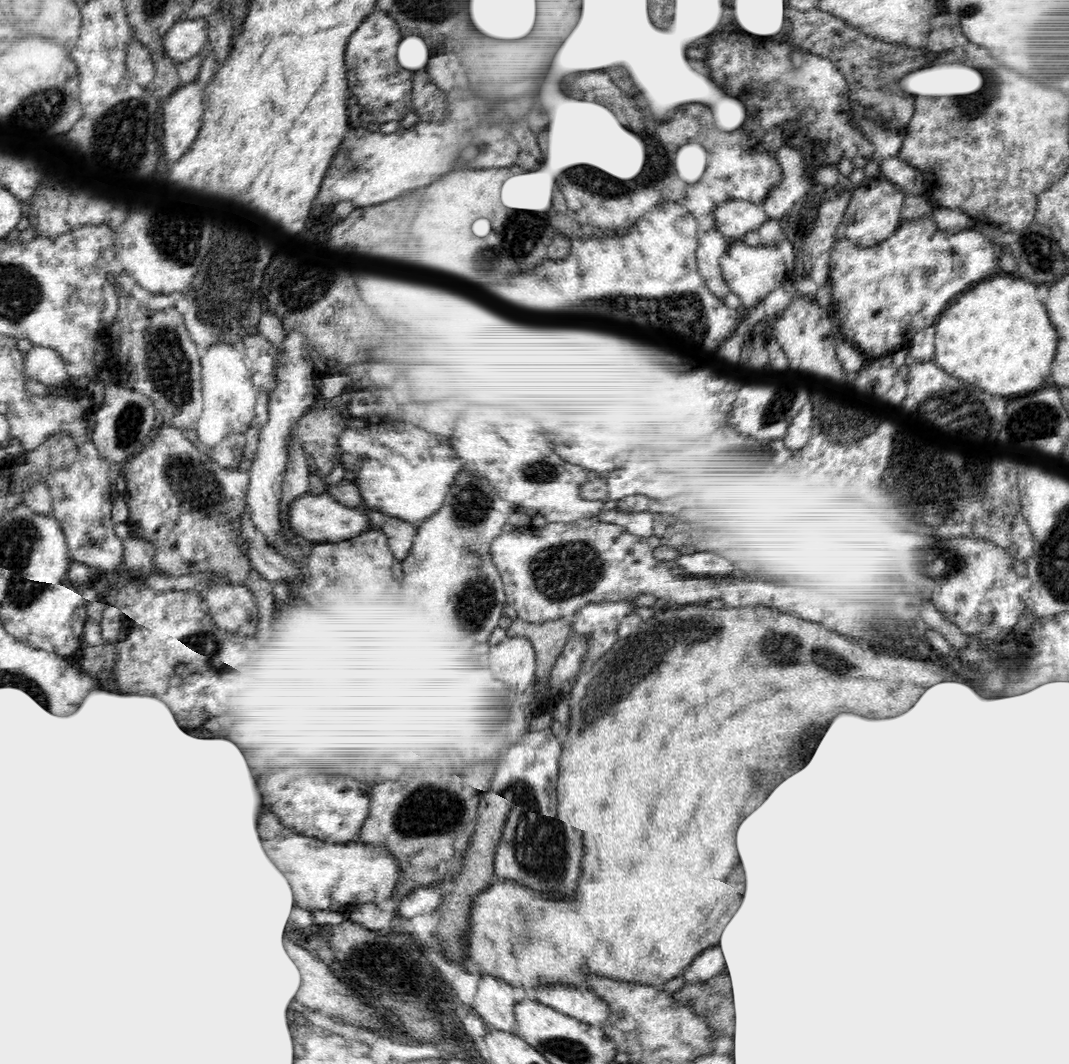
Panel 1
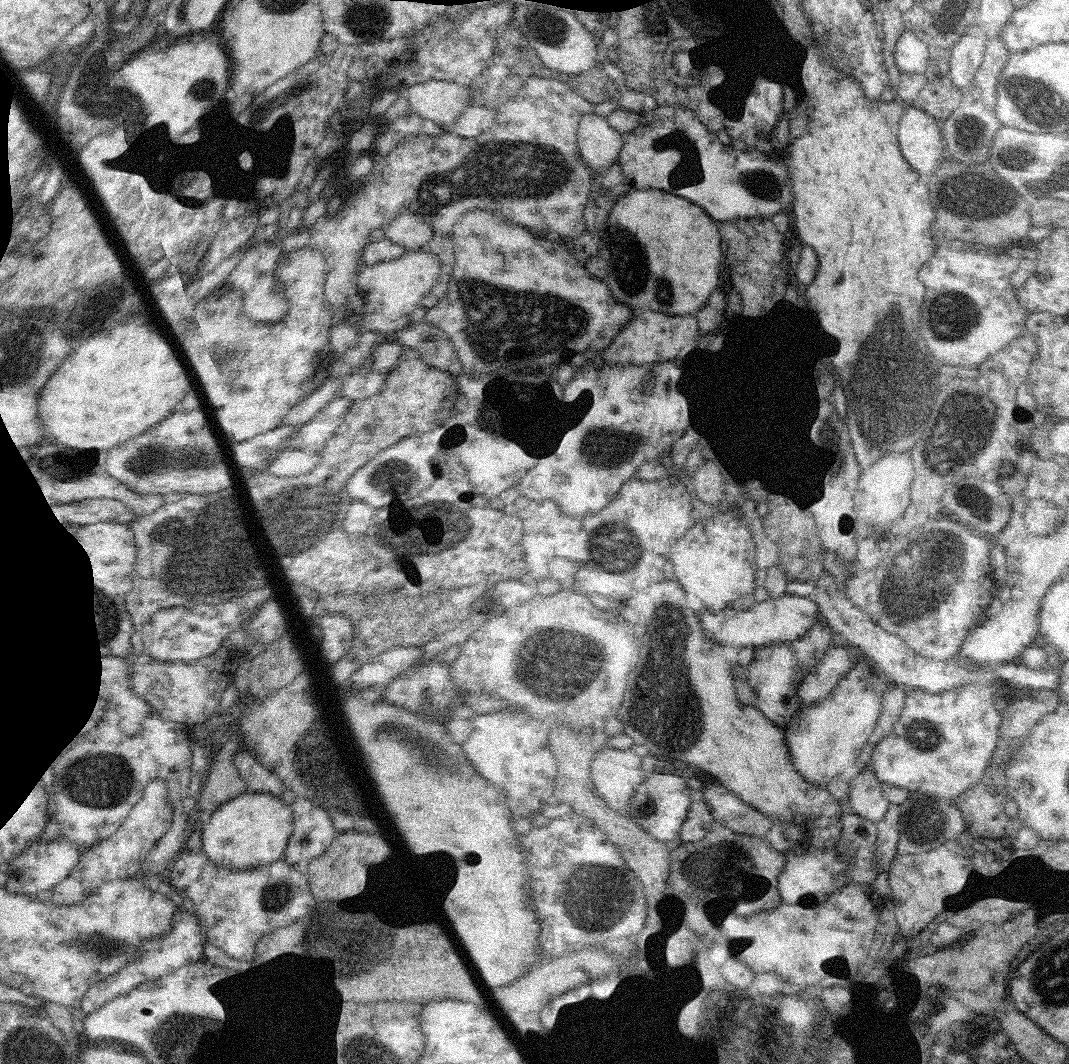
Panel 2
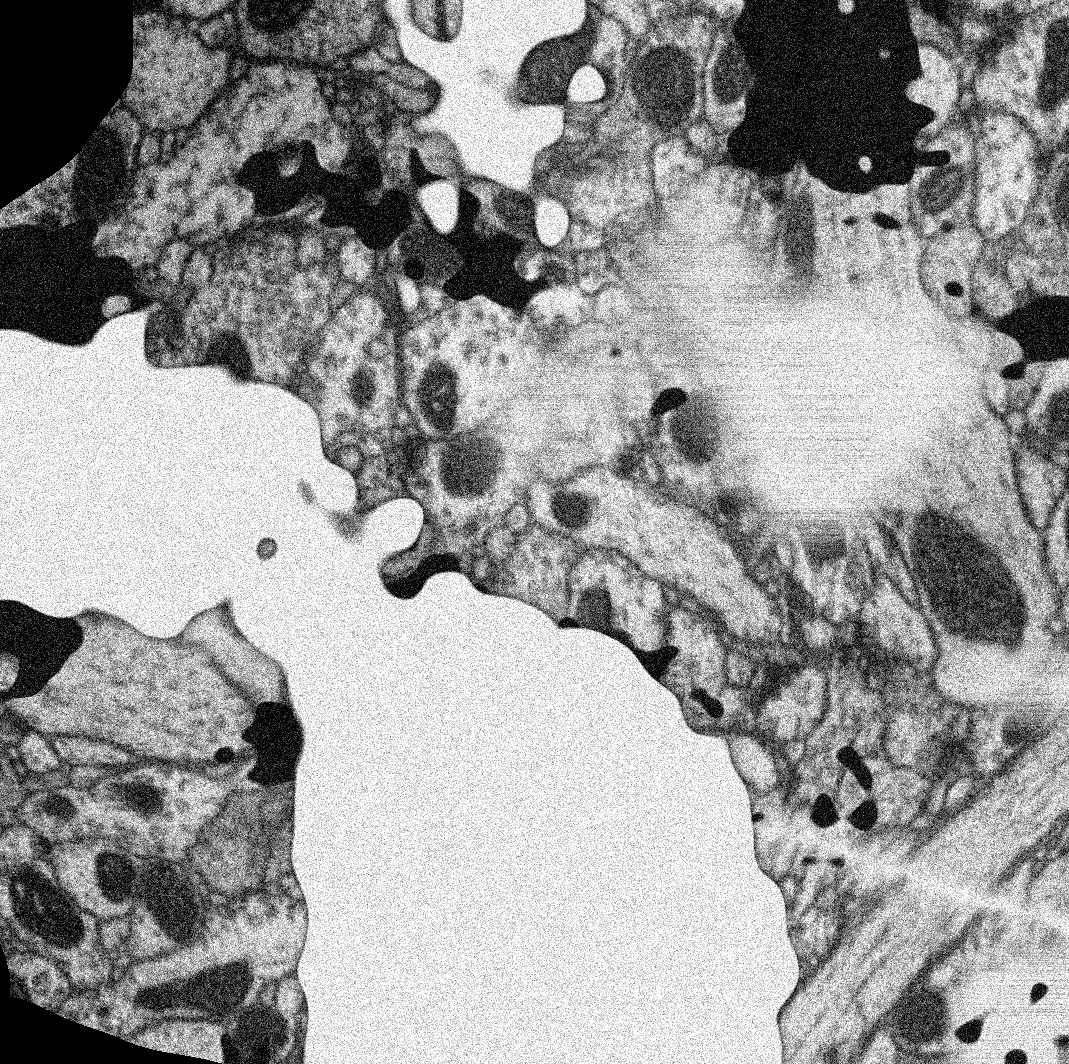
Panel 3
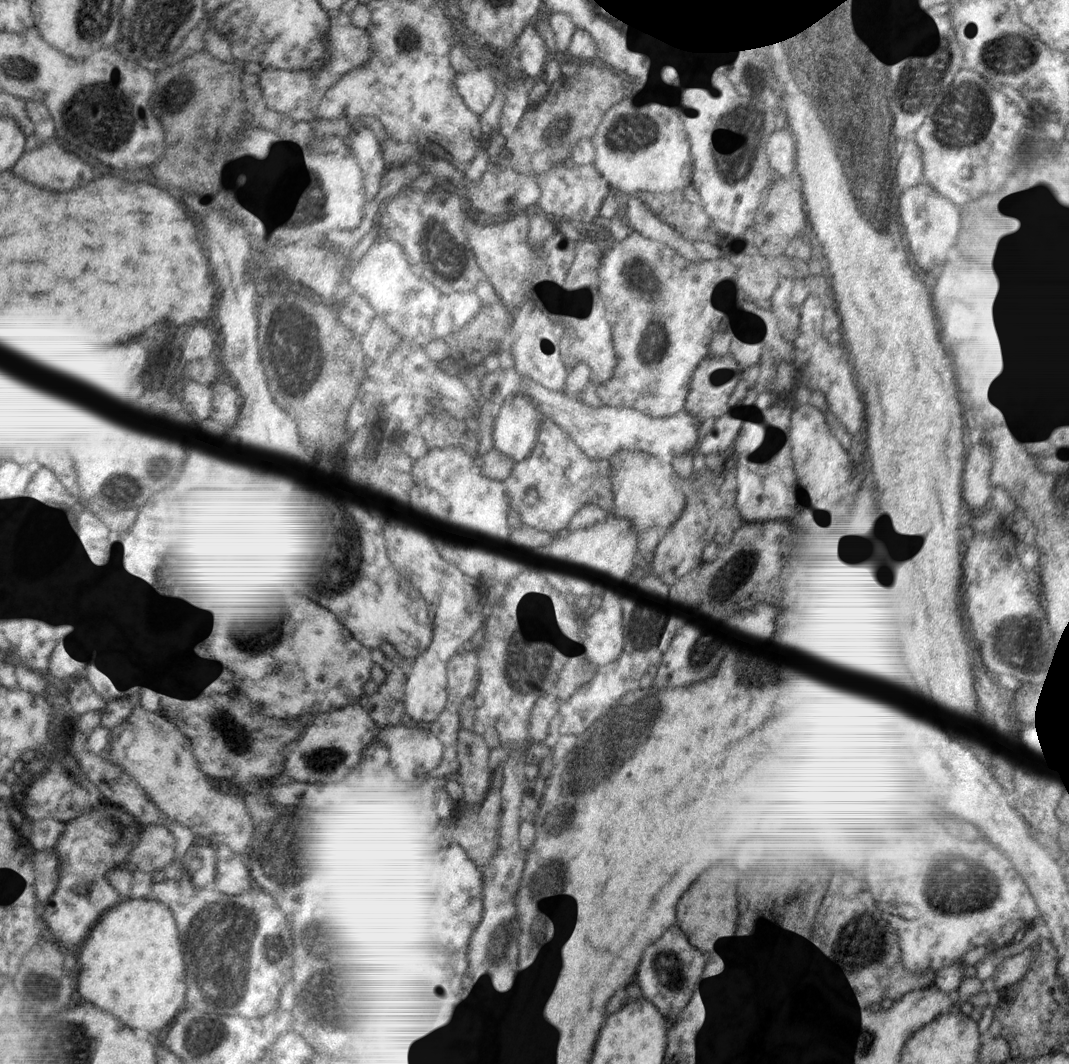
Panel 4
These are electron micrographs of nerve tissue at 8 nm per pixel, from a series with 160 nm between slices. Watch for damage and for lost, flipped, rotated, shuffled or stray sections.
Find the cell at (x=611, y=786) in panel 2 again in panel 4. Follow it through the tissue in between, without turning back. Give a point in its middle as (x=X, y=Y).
(x=603, y=640)

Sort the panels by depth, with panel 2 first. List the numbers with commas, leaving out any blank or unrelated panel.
2, 1, 4, 3

